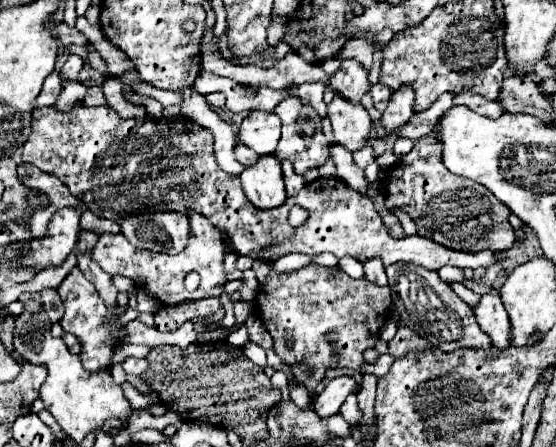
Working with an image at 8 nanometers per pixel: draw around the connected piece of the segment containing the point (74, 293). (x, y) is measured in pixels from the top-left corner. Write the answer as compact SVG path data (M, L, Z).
M77 266L71 270L71 274L67 274L63 284L57 288L57 292L61 294L63 306L65 306L65 316L63 316L63 320L59 324L63 326L65 332L75 334L77 340L81 342L83 350L81 350L79 356L81 356L83 368L89 370L89 372L97 372L97 370L103 370L103 368L111 366L111 358L113 358L115 346L119 344L119 336L117 334L119 334L121 326L107 326L107 322L115 320L117 316L121 316L123 308L117 302L113 306L105 306L105 302L97 294L95 286L85 280L83 272Z

